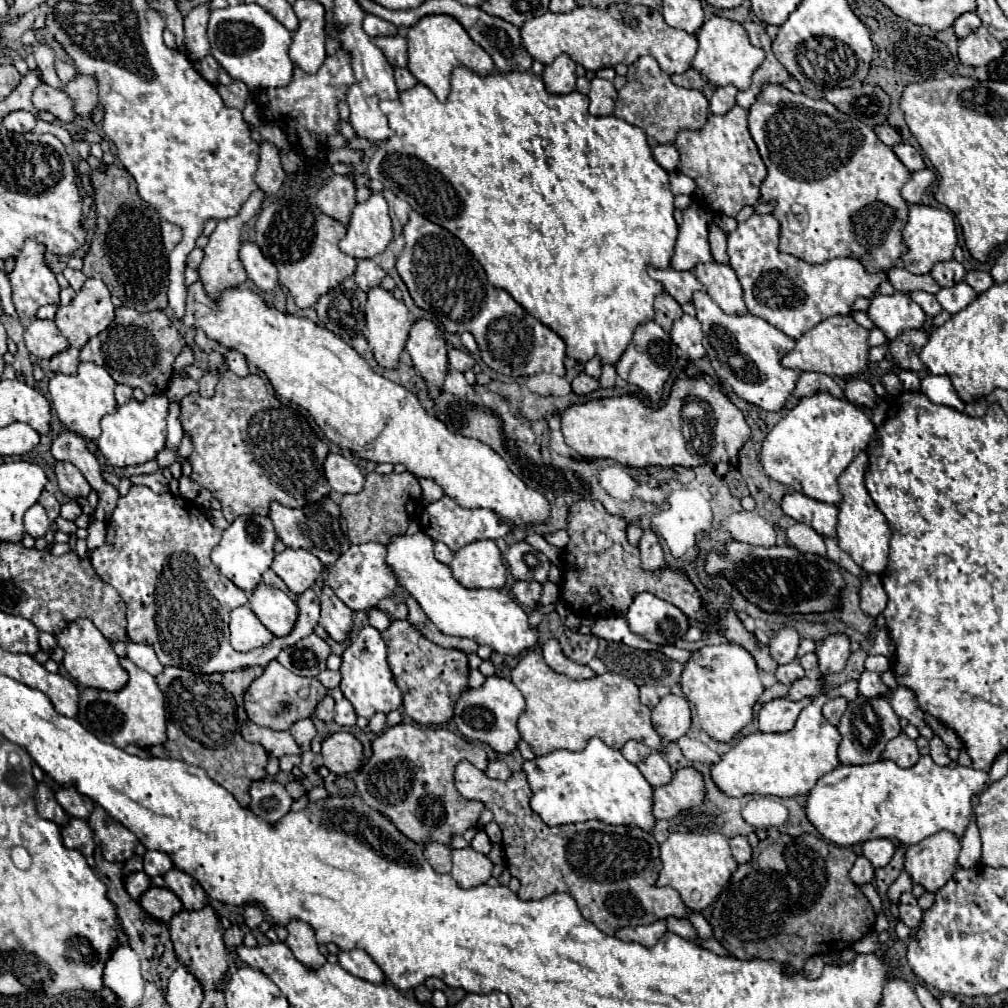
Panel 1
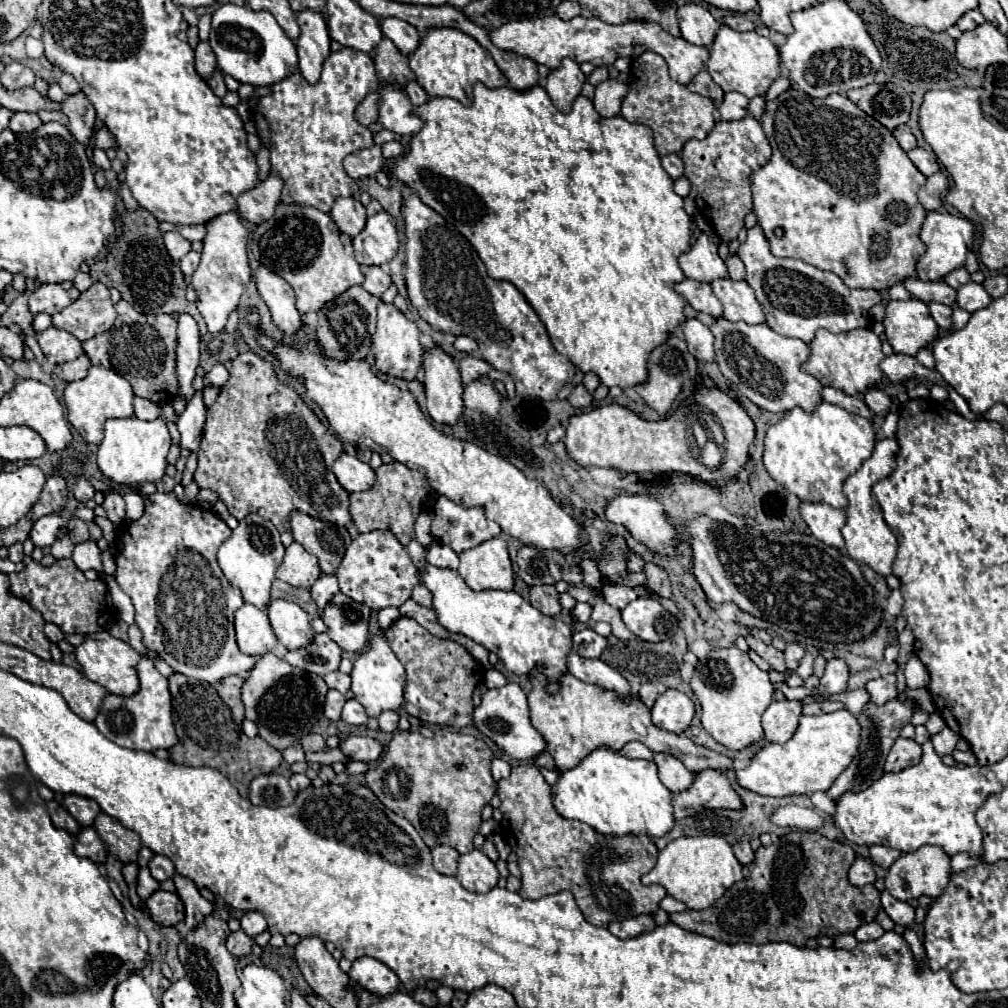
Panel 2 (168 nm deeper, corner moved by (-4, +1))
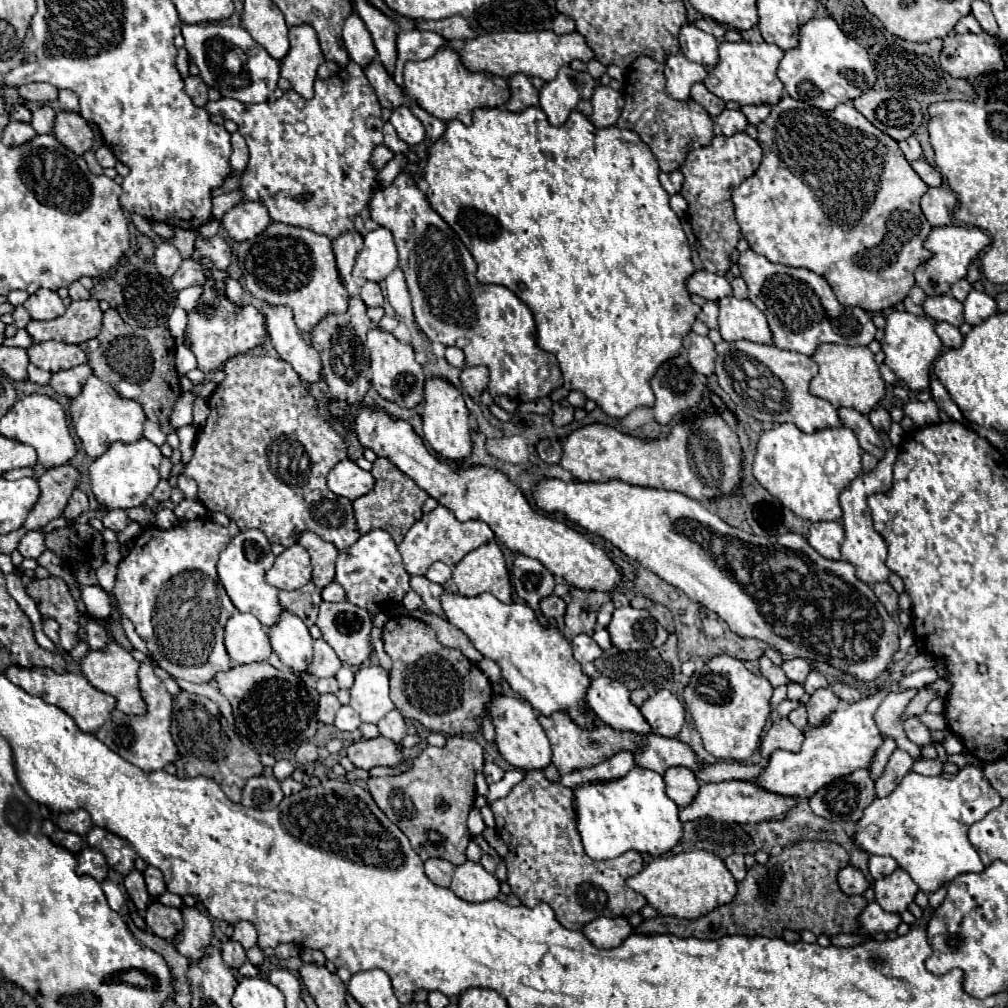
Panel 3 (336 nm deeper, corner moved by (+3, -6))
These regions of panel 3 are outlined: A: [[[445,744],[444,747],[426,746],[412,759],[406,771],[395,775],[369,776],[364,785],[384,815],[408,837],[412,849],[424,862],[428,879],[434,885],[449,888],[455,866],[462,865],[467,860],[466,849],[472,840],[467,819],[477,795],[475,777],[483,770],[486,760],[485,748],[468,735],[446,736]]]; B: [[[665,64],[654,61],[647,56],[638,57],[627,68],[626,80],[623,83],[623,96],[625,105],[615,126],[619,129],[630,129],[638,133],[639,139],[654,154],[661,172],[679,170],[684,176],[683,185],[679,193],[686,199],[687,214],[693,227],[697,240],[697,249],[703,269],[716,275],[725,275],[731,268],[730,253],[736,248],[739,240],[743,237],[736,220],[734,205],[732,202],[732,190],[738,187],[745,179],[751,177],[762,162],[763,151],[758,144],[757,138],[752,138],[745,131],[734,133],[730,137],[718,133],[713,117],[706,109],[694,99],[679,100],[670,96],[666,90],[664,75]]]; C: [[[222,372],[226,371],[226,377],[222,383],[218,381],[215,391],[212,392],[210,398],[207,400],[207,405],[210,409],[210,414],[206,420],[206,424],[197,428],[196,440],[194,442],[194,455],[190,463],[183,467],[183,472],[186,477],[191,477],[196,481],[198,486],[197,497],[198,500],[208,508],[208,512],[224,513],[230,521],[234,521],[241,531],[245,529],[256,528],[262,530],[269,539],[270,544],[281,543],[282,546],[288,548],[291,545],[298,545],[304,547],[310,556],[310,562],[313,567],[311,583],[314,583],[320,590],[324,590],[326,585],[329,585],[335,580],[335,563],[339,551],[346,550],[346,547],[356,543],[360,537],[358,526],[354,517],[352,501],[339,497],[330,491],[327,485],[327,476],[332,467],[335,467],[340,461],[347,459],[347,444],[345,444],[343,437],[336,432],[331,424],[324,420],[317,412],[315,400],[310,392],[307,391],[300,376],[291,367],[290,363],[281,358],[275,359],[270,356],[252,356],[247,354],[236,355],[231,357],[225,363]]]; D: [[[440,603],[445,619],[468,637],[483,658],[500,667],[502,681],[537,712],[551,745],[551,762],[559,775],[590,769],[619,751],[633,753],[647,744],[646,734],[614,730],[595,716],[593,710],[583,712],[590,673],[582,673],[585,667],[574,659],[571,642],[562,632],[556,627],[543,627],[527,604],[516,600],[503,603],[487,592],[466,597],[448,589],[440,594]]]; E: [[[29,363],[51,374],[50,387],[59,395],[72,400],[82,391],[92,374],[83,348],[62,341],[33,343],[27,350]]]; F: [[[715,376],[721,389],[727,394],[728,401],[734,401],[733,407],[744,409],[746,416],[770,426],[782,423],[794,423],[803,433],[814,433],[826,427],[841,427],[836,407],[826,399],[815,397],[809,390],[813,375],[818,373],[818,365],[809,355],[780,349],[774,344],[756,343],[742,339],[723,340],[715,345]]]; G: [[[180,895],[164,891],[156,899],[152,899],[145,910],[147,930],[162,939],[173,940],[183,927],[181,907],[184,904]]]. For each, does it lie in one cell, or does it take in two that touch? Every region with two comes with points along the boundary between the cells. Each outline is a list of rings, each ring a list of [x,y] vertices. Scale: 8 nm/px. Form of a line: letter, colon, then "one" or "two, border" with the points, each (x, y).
A: two, border (424, 862), (428, 858), (438, 857), (445, 858), (455, 865)
B: two, border (716, 131), (707, 144), (692, 148), (685, 155), (679, 169)
C: two, border (297, 541), (297, 537), (304, 530), (309, 530), (328, 540), (338, 551)
D: two, border (537, 714), (547, 715), (563, 710), (586, 727), (592, 724), (595, 716)
E: two, border (86, 364), (77, 364), (50, 373)
F: one
G: two, border (155, 899), (163, 904), (180, 909)

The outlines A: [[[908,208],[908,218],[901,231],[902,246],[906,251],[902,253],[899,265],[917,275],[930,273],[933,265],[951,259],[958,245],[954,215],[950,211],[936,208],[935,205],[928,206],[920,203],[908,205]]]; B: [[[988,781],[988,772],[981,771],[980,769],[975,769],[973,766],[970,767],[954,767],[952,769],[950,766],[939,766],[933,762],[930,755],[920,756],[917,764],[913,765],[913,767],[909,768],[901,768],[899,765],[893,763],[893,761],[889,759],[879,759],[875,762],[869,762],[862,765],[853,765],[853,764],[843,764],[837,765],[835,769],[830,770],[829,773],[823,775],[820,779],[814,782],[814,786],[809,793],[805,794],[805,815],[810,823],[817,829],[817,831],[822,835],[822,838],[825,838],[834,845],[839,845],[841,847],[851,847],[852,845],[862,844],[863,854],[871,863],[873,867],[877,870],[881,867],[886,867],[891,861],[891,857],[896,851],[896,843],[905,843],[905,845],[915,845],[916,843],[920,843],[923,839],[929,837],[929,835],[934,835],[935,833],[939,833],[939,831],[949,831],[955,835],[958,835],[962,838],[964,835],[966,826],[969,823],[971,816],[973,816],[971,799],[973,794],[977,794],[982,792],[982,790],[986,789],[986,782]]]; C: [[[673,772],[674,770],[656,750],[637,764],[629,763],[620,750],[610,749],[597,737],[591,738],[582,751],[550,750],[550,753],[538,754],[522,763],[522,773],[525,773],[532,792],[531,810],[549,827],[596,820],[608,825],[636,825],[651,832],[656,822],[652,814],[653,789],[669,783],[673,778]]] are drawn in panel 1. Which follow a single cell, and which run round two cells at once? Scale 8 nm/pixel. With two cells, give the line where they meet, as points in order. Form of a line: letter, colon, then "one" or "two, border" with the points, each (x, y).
A: one
B: two, border (895, 843), (890, 838), (879, 836), (868, 838), (862, 844)
C: two, border (636, 764), (636, 768), (653, 787)

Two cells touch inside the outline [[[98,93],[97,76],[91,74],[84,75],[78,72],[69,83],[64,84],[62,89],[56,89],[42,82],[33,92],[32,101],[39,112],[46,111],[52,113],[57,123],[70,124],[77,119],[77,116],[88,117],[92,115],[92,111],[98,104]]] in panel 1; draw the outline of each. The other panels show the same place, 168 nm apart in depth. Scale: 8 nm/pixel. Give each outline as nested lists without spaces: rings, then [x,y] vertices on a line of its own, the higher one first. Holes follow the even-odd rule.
[[[76,73],[75,77],[64,84],[65,91],[75,103],[77,116],[88,117],[98,104],[98,82],[97,76],[91,74]]]
[[[42,82],[33,92],[32,101],[39,112],[52,113],[57,123],[70,124],[77,119],[75,103],[61,88],[56,89]]]

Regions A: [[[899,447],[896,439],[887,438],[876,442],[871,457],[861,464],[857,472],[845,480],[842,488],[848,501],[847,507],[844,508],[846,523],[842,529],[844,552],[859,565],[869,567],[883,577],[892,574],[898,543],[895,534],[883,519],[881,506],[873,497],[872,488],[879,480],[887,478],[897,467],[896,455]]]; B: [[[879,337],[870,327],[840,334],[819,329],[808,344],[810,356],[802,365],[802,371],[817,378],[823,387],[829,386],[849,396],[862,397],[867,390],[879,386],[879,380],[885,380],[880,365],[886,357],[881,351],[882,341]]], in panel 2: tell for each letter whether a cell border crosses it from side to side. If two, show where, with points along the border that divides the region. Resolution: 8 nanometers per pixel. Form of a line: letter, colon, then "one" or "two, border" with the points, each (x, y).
A: one
B: one

